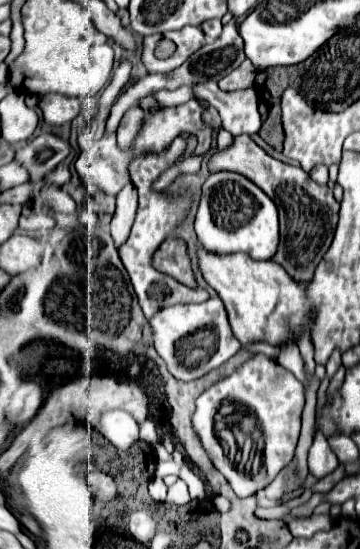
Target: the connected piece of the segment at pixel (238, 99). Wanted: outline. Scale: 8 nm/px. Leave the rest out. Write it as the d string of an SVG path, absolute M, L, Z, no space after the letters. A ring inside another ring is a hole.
M216 82L194 84L192 88L196 96L204 98L218 110L222 118L222 128L228 130L230 134L234 136L236 134L256 134L260 130L262 122L258 114L258 96L254 88L224 92L218 88Z

